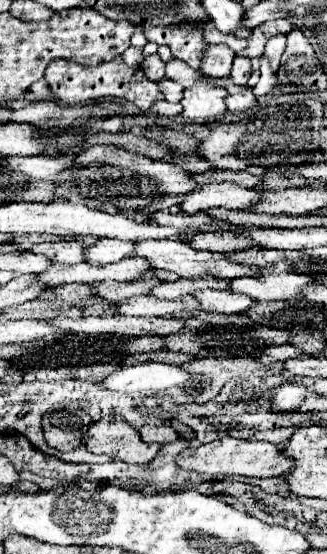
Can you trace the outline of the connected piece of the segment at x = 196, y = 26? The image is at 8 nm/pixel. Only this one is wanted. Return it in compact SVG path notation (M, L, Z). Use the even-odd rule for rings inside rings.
M182 22L170 26L150 26L146 38L156 44L166 44L174 58L184 60L190 68L200 68L208 44L204 42L206 22Z

